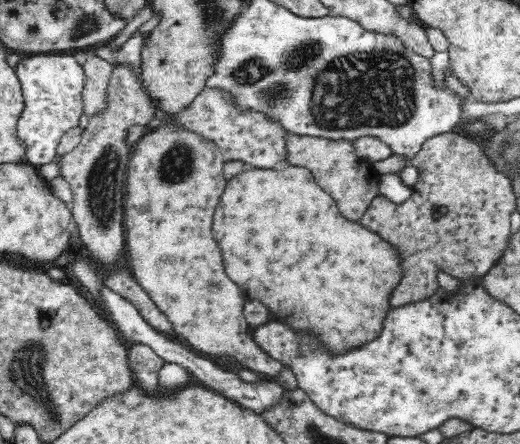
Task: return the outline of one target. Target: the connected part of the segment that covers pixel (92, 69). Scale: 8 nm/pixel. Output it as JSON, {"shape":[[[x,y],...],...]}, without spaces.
{"shape":[[[95,51],[86,52],[85,63],[81,67],[85,77],[82,106],[85,114],[93,116],[105,106],[104,90],[114,67]]]}

